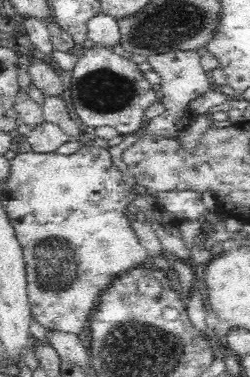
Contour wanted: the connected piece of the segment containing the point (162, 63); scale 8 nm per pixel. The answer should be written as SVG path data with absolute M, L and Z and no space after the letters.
M171 50L165 53L148 56L147 61L151 65L151 69L161 75L161 90L164 92L161 104L163 111L158 116L152 117L147 124L144 125L146 132L149 134L161 134L165 137L175 137L175 121L181 117L187 110L191 109L189 103L193 99L197 99L200 95L209 93L213 90L214 84L211 74L206 73L200 62L201 53L198 50Z

